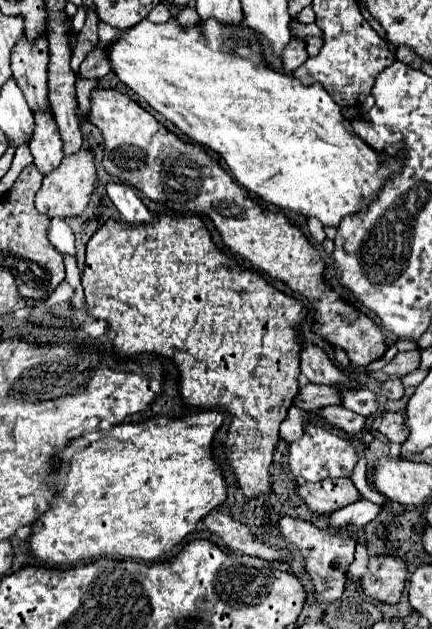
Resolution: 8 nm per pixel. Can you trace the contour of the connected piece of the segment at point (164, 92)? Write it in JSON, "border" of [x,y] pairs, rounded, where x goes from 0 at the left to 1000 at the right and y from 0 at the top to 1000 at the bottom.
{"border":[[[329,30],[255,72],[250,87],[282,132],[444,224],[509,243],[560,297],[648,332],[731,345],[750,361],[782,361],[796,345],[847,332],[880,313],[894,288],[935,266],[940,234],[931,231],[921,246],[898,253],[861,237],[819,211],[815,196],[792,183],[745,135],[727,132],[704,138],[685,122],[620,110],[597,62],[565,40],[546,46],[477,37],[477,49],[458,49],[458,40],[449,46],[421,46],[407,33],[361,40]]]}

